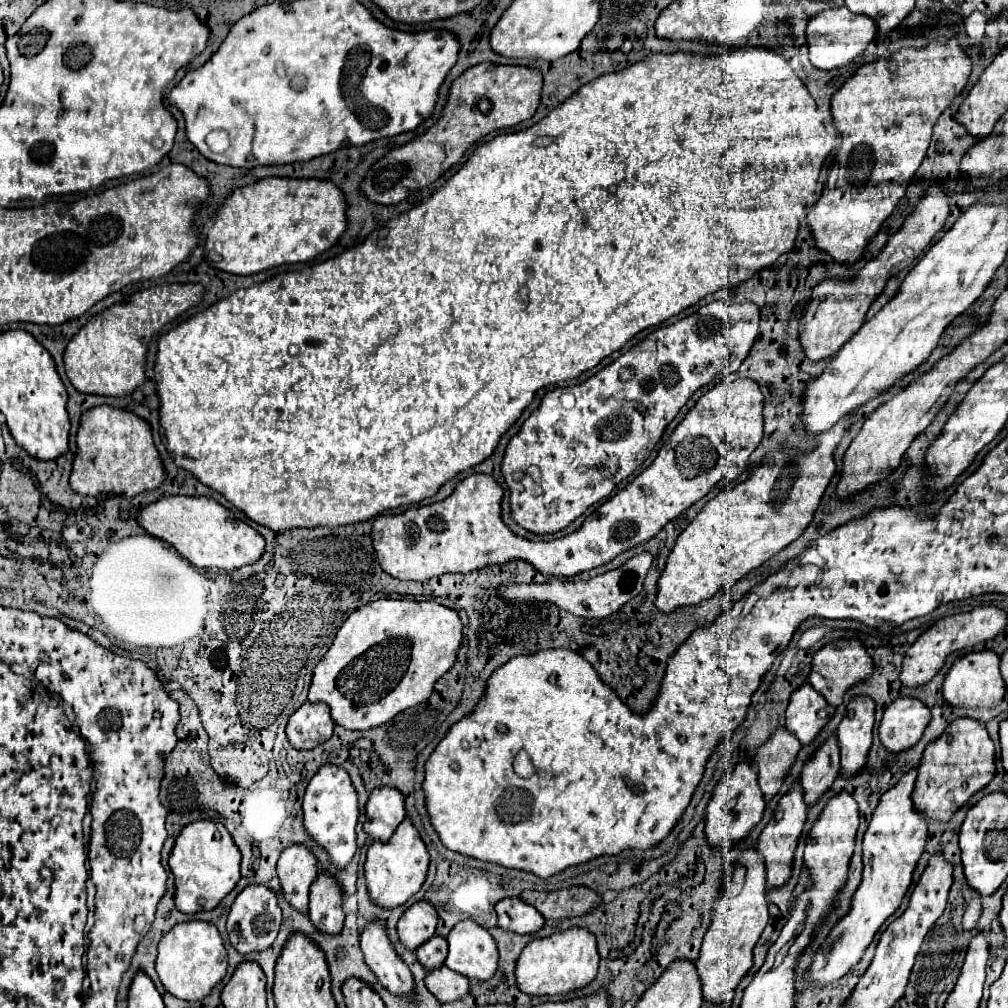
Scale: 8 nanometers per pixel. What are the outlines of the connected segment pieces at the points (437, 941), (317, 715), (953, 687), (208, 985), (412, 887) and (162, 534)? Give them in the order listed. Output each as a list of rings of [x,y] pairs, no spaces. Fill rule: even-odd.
[[[434,935],[432,939],[428,939],[424,945],[420,945],[416,949],[418,961],[426,971],[442,967],[444,959],[446,959],[446,953],[448,953],[448,943],[446,943],[444,937],[438,937],[438,935]]]
[[[304,703],[288,721],[286,735],[296,749],[314,749],[332,737],[334,723],[328,705]]]
[[[976,651],[956,659],[944,677],[944,699],[954,707],[992,707],[1000,703],[1006,693],[1006,687],[998,665],[1000,657],[994,651]]]
[[[188,921],[170,929],[160,945],[156,957],[156,971],[164,987],[178,999],[200,1001],[226,977],[228,955],[218,929],[212,923]]]
[[[404,819],[388,843],[376,841],[368,849],[364,875],[366,875],[366,889],[370,901],[382,909],[394,909],[398,905],[404,905],[412,895],[420,891],[426,879],[428,861],[430,855],[426,851],[426,845],[422,843],[418,831],[412,827],[410,819]]]
[[[166,497],[148,505],[138,515],[140,525],[154,537],[168,541],[194,567],[242,569],[256,563],[266,547],[264,537],[248,523],[238,521],[226,507],[208,497]]]

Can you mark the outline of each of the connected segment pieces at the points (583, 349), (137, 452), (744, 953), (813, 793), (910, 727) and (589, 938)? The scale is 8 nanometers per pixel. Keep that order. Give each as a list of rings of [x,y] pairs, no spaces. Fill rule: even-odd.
[[[732,47],[732,49],[724,51],[722,55],[698,55],[698,53],[684,53],[684,51],[676,51],[676,53],[668,53],[668,55],[666,53],[652,53],[652,55],[644,57],[642,61],[638,61],[638,63],[634,63],[622,71],[606,73],[606,75],[586,83],[584,87],[580,87],[578,93],[568,97],[560,107],[556,107],[556,111],[550,111],[536,125],[532,125],[524,131],[496,135],[492,141],[486,141],[484,145],[480,145],[472,153],[472,157],[464,163],[464,167],[458,169],[454,173],[454,177],[450,177],[442,189],[438,189],[428,201],[420,203],[418,207],[414,207],[408,213],[394,219],[388,225],[386,235],[380,235],[378,231],[374,231],[372,235],[368,235],[368,239],[362,245],[348,249],[342,255],[335,256],[334,259],[326,259],[322,263],[314,263],[314,265],[308,265],[308,267],[302,267],[296,271],[278,273],[264,283],[256,283],[248,289],[238,289],[230,297],[220,299],[216,305],[200,311],[198,315],[186,319],[176,329],[166,333],[158,343],[158,357],[156,357],[160,425],[164,429],[166,449],[170,451],[170,455],[174,457],[174,461],[180,467],[194,473],[194,477],[200,479],[204,485],[222,493],[234,507],[244,511],[252,521],[256,521],[264,527],[270,527],[272,531],[286,531],[286,529],[294,529],[294,527],[318,527],[318,525],[338,527],[338,525],[368,521],[386,509],[424,501],[424,499],[432,497],[456,473],[482,463],[496,449],[498,439],[520,417],[520,413],[532,403],[532,397],[538,389],[542,389],[546,385],[556,385],[562,381],[576,379],[580,373],[596,367],[604,357],[618,351],[626,341],[630,341],[642,329],[660,325],[662,321],[682,313],[686,307],[694,305],[698,299],[702,299],[710,293],[716,293],[722,287],[738,285],[738,283],[750,279],[760,269],[770,267],[780,255],[790,253],[794,247],[796,235],[798,235],[800,215],[804,213],[801,209],[808,207],[808,204],[801,204],[801,201],[818,199],[820,191],[818,173],[820,173],[822,163],[828,157],[828,153],[832,149],[840,147],[840,141],[842,141],[840,131],[826,129],[826,125],[822,123],[822,119],[818,115],[818,107],[816,107],[812,95],[808,93],[806,85],[802,83],[802,79],[790,69],[790,65],[786,63],[784,57],[780,57],[776,51],[772,51],[768,47]],[[772,175],[786,175],[786,183],[784,181],[780,183],[782,189],[776,191],[772,187],[772,181],[774,181],[774,179],[770,179]]]
[[[110,405],[92,407],[82,415],[78,429],[78,453],[70,475],[76,493],[88,497],[136,497],[144,491],[158,489],[166,481],[162,457],[152,439],[152,427],[142,417]]]
[[[756,847],[744,849],[738,857],[738,863],[734,863],[734,871],[726,881],[722,895],[714,903],[710,927],[704,935],[700,957],[696,961],[706,1001],[720,1005],[730,1003],[740,979],[752,967],[752,949],[770,919],[766,907],[764,875],[766,875],[764,859],[762,855],[758,855],[758,849]]]
[[[828,737],[814,755],[802,767],[802,787],[804,801],[812,805],[836,779],[840,771],[840,745],[838,737]]]
[[[898,697],[884,709],[878,729],[880,741],[892,753],[906,751],[918,743],[928,721],[930,711],[924,703],[912,697]]]
[[[570,927],[566,931],[554,933],[546,939],[530,941],[518,963],[516,963],[516,983],[520,991],[528,995],[560,995],[572,989],[588,985],[598,971],[598,945],[592,931],[582,927]]]

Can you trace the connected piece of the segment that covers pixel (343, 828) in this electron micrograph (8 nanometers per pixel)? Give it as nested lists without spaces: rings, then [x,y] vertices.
[[[324,765],[312,777],[304,801],[304,829],[312,837],[312,841],[330,857],[332,865],[342,871],[348,867],[356,853],[356,823],[358,823],[358,797],[350,783],[350,777],[344,769]]]

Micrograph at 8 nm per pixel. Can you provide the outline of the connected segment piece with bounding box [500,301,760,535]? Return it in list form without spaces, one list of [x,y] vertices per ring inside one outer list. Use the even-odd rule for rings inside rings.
[[[714,301],[700,307],[694,315],[676,321],[674,325],[652,331],[638,345],[592,375],[588,381],[546,393],[540,407],[532,411],[532,415],[522,423],[520,431],[508,441],[500,465],[504,481],[510,489],[512,519],[530,533],[550,535],[568,527],[596,501],[608,497],[618,483],[622,483],[636,467],[642,465],[644,459],[648,459],[666,425],[676,417],[696,389],[708,385],[716,373],[738,371],[758,335],[758,323],[758,305],[748,303],[738,315],[732,315],[722,301]],[[532,469],[540,471],[538,481],[532,477]]]

